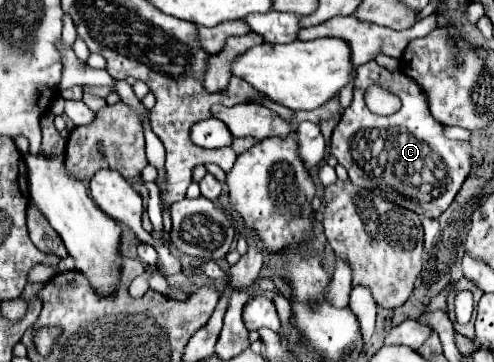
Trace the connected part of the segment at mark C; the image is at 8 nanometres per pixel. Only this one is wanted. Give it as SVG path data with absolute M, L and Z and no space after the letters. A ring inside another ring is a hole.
M376 61L356 69L354 101L334 127L330 155L346 167L354 185L432 219L438 219L450 207L472 169L472 145L444 137L444 125L432 117L426 93L404 73L390 73ZM368 85L380 85L398 95L402 99L402 109L388 117L370 113L364 103Z

